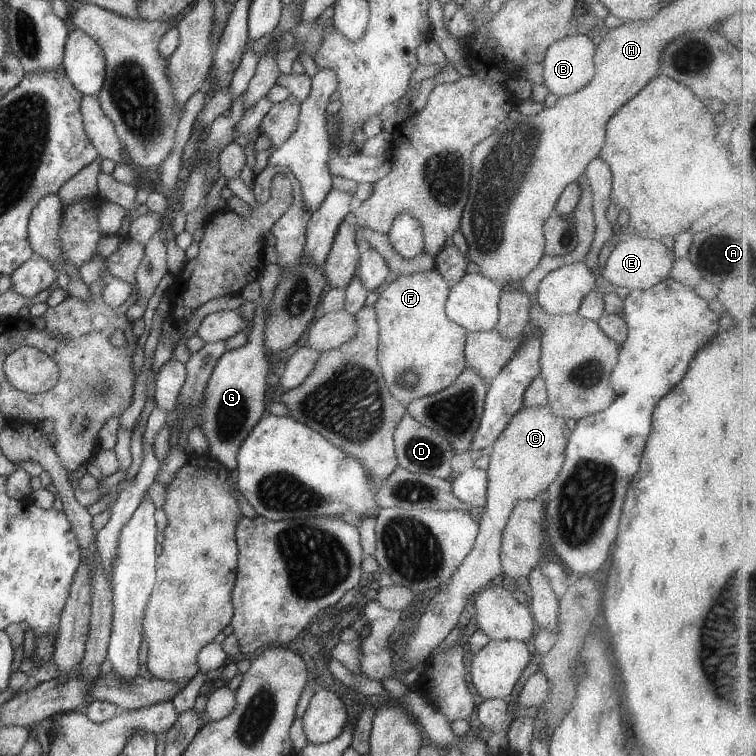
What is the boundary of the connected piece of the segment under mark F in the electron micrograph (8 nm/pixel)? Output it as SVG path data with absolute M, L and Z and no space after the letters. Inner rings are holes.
M435 269L401 275L395 278L381 294L372 308L378 325L376 362L385 384L397 402L405 409L413 400L433 395L447 388L464 369L464 343L467 332L453 324L445 315L444 305L450 286Z

